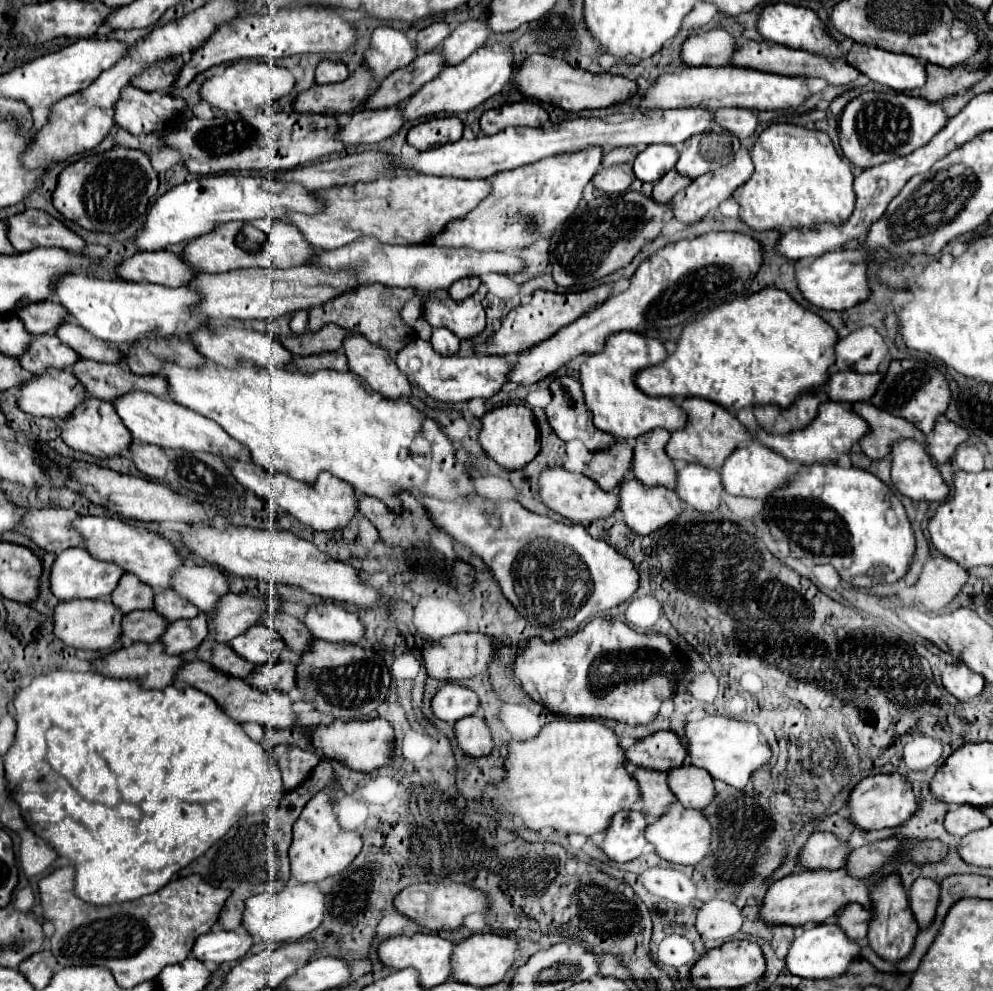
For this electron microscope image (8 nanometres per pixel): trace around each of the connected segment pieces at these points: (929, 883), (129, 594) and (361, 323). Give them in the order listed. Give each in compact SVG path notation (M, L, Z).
M919 877L909 889L909 905L915 915L915 921L919 929L925 929L931 925L937 909L937 897L939 897L939 885L933 879Z
M125 573L113 589L111 601L117 609L121 609L121 613L131 613L135 609L153 609L153 589L131 573Z
M371 283L371 285L361 285L359 289L345 293L341 297L335 297L333 301L327 301L325 305L309 309L309 323L307 329L311 333L317 333L323 325L335 323L341 325L343 329L355 331L363 337L367 337L371 343L387 349L387 351L401 351L411 339L417 337L415 329L411 329L403 319L401 319L401 309L409 299L417 295L417 289L407 287L387 287L381 283Z

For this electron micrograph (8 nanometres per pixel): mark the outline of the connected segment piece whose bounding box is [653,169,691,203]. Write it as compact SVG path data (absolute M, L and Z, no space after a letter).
M675 169L665 173L653 187L653 201L657 203L667 203L675 193L679 193L681 189L685 189L691 183L691 179L681 177Z

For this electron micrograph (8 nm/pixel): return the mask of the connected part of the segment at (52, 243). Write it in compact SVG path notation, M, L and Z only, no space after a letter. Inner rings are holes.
M27 209L7 219L7 227L9 239L19 253L35 247L61 247L67 251L81 251L85 247L85 241L77 233L39 209Z

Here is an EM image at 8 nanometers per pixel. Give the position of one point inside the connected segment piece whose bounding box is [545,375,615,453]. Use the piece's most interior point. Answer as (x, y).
(567, 414)

